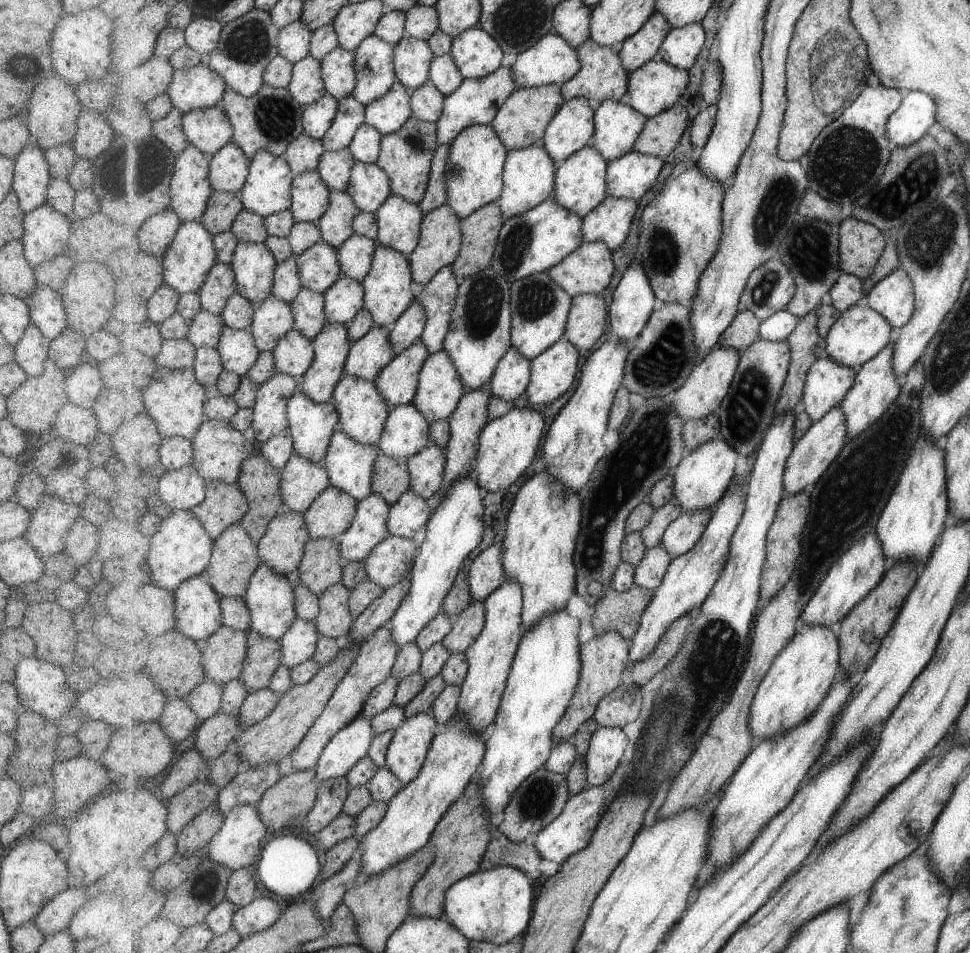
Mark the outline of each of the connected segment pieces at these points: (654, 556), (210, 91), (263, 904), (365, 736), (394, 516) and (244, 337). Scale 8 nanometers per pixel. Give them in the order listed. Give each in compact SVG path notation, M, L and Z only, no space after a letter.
M662 546L647 549L643 560L636 568L634 584L646 589L657 590L671 563L672 558Z
M206 61L190 69L175 71L168 93L183 114L214 107L221 102L228 84Z
M263 892L251 904L237 909L234 928L241 936L250 937L271 928L281 918L283 910L278 900Z
M359 716L335 735L325 747L315 768L317 782L342 779L360 761L368 756L376 734L372 721Z
M410 489L392 506L388 518L390 534L403 538L413 538L423 526L430 522L434 510L418 492Z
M225 325L217 350L223 358L224 370L246 376L259 358L260 350L250 330L240 331Z

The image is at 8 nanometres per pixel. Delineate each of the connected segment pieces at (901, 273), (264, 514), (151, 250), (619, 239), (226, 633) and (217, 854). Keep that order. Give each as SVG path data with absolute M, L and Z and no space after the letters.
M894 270L866 294L864 303L883 313L898 330L913 318L916 311L914 281L906 270Z
M263 453L251 455L245 463L242 464L239 486L247 495L250 511L242 518L241 524L250 532L255 542L259 542L268 531L272 520L280 512L285 510L285 504L282 495L282 470L275 468L271 461L263 456Z
M172 208L153 215L138 231L138 244L141 244L139 251L156 258L164 258L183 223L182 217Z
M609 195L583 222L583 238L587 242L604 242L614 250L627 240L639 202Z
M222 626L202 643L207 678L229 684L243 674L248 657L248 633Z
M237 805L224 820L221 830L207 846L207 857L216 863L229 867L232 872L242 868L256 868L262 860L264 846L269 842L266 824L261 820L260 812L253 805Z

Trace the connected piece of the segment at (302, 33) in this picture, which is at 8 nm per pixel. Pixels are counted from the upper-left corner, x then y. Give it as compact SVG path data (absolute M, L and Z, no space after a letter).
M295 21L280 29L278 51L287 60L297 64L310 55L313 31L305 22Z

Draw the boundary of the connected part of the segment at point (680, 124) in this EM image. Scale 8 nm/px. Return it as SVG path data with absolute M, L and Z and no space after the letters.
M680 103L647 119L646 127L634 144L634 150L664 159L677 148L689 128L687 110Z

